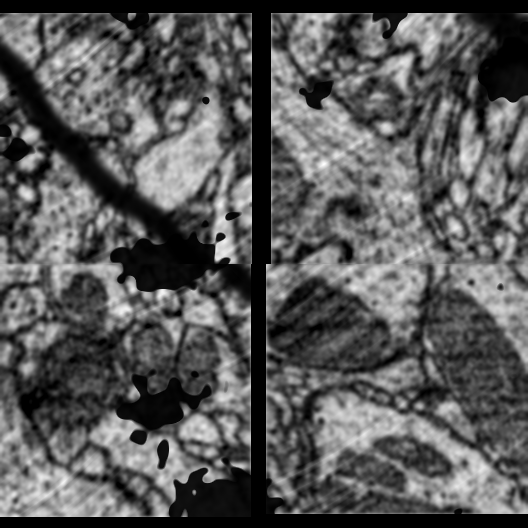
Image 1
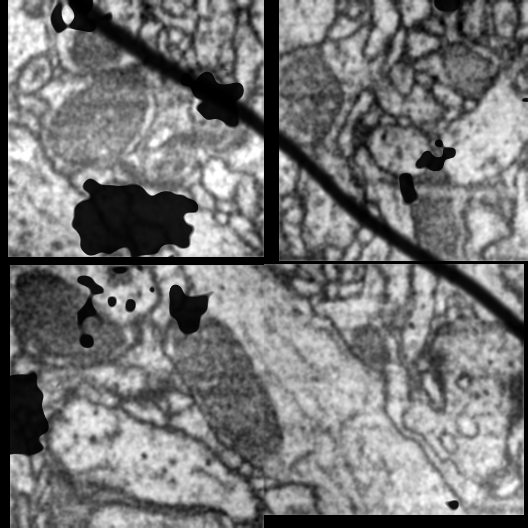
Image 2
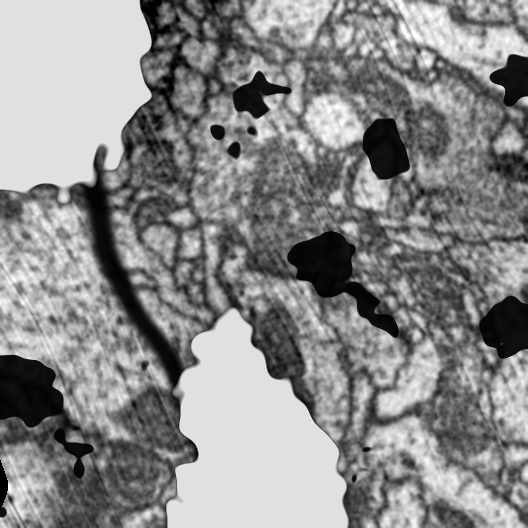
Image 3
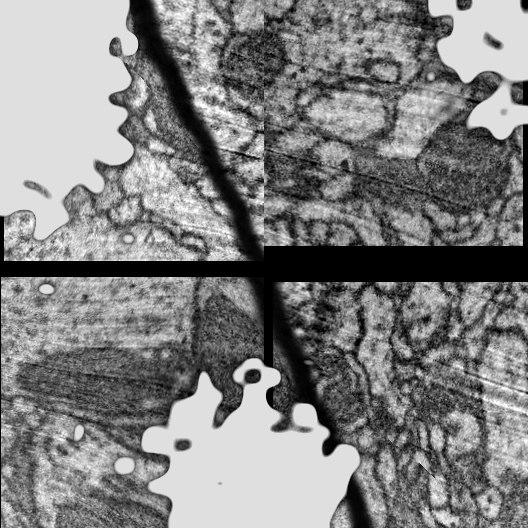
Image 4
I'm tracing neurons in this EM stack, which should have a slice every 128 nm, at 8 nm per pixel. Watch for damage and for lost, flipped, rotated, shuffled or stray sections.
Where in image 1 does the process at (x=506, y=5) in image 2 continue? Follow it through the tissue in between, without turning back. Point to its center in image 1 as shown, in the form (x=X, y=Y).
(x=225, y=27)

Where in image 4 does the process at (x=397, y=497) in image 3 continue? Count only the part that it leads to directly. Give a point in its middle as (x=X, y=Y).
(x=374, y=352)

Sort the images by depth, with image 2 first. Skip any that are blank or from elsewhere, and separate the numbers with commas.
2, 1, 4, 3

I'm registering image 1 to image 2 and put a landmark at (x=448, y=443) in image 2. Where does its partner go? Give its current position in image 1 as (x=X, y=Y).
(x=461, y=224)

